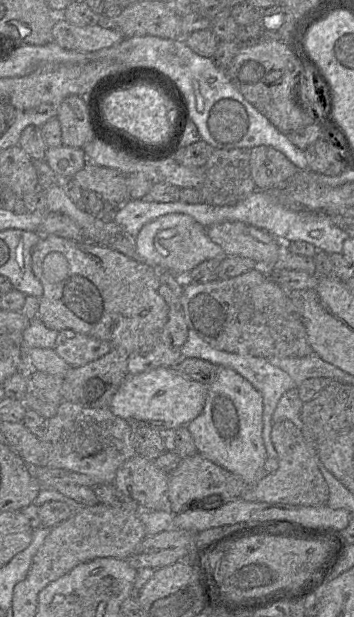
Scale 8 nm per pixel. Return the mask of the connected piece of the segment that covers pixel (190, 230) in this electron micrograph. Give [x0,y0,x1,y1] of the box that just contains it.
[134,214,224,277]

